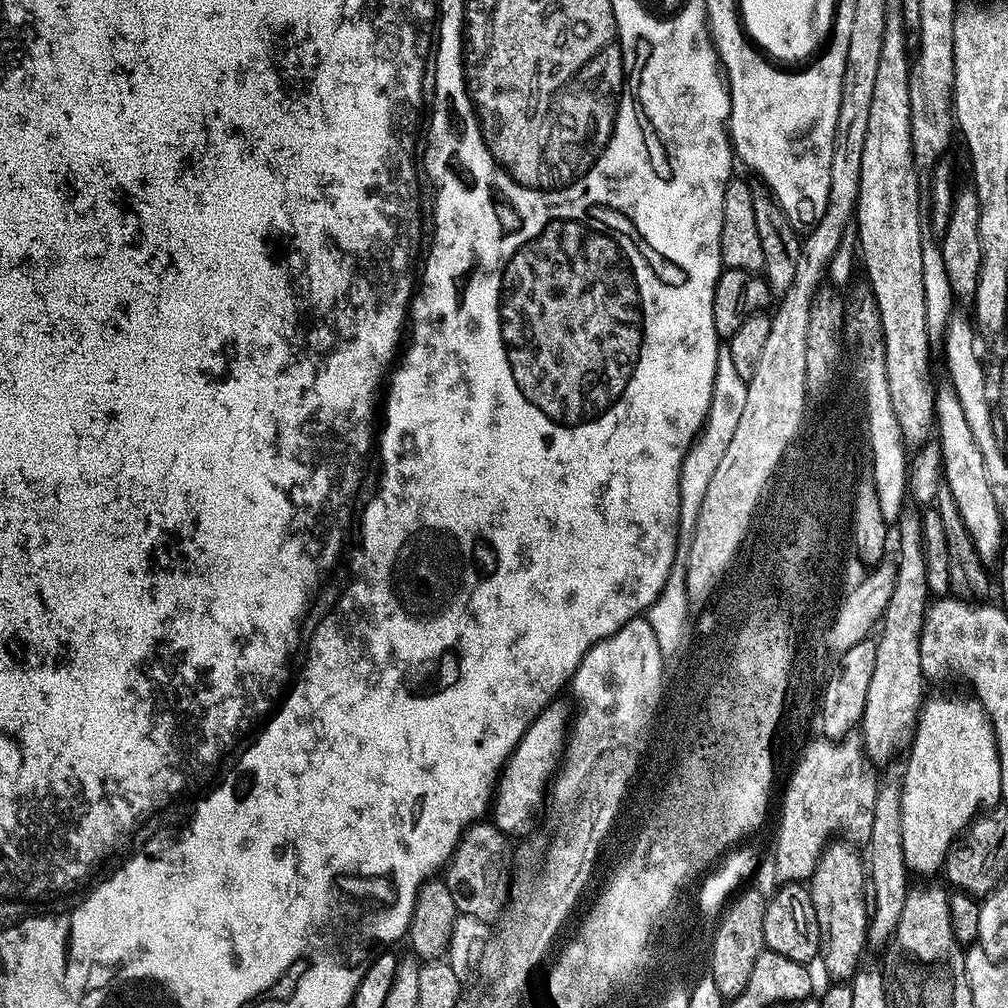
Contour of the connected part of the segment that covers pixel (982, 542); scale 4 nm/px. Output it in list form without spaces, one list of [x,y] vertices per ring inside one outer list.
[[[948,382],[935,389],[934,401],[934,428],[937,433],[940,431],[938,445],[943,464],[943,483],[954,498],[954,506],[958,506],[958,514],[962,514],[962,522],[966,522],[966,530],[974,540],[980,559],[985,562],[995,561],[1005,547],[1006,533],[1003,530],[1002,518],[998,514],[997,503],[994,502],[989,484],[986,483],[982,454],[975,445],[973,435],[970,434],[969,423],[962,412],[958,394]]]

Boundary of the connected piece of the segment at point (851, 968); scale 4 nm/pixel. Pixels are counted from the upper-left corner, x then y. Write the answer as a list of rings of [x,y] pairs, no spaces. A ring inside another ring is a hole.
[[[829,843],[820,855],[816,869],[812,871],[807,885],[812,896],[814,912],[820,931],[819,959],[824,960],[824,968],[836,982],[848,982],[861,967],[860,955],[868,944],[868,922],[870,904],[866,899],[866,864],[855,852],[853,845]]]

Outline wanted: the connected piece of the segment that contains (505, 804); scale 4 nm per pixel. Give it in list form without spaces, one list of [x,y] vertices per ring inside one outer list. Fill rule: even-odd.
[[[553,702],[538,714],[538,718],[526,730],[504,765],[503,772],[494,789],[494,799],[490,805],[490,820],[501,832],[513,834],[524,828],[532,820],[532,811],[546,800],[550,781],[556,776],[564,759],[564,749],[570,731],[570,712]]]

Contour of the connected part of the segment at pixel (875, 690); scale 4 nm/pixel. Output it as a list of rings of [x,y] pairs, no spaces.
[[[908,506],[903,509],[898,519],[900,526],[900,554],[894,558],[896,565],[896,578],[894,593],[884,611],[880,623],[880,638],[876,640],[874,673],[871,674],[870,687],[867,690],[866,710],[860,723],[861,745],[865,757],[871,763],[882,764],[888,761],[900,742],[909,743],[919,719],[919,710],[923,707],[925,694],[924,684],[926,678],[921,670],[921,655],[918,651],[920,645],[920,632],[924,614],[927,611],[929,591],[926,580],[926,556],[924,554],[924,532],[922,512],[919,507]]]

